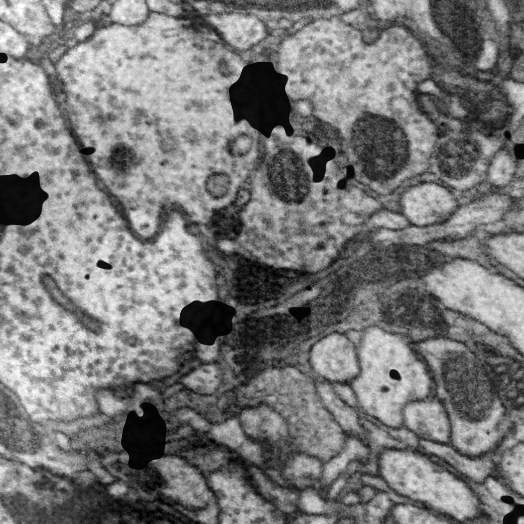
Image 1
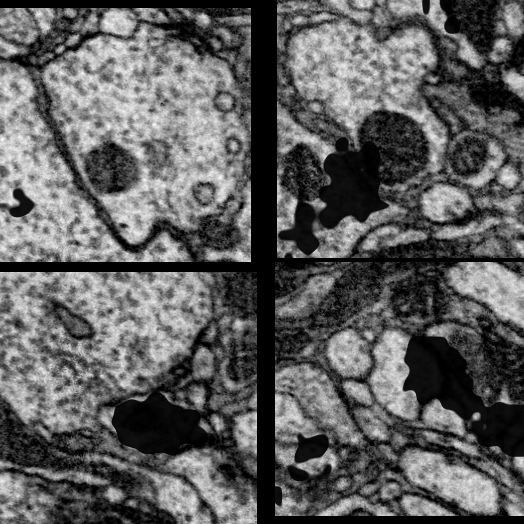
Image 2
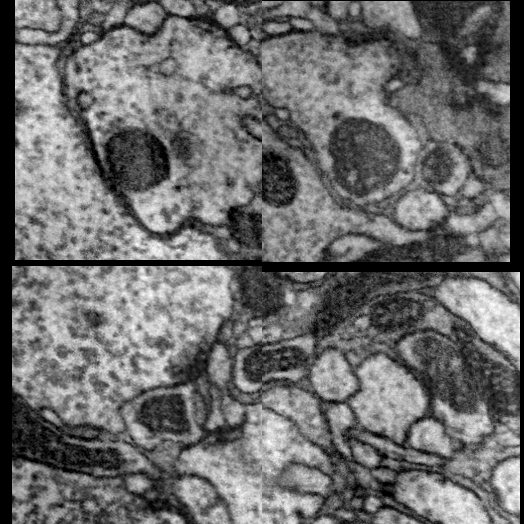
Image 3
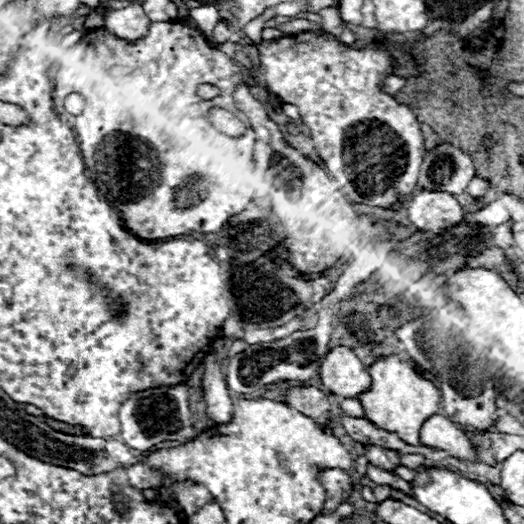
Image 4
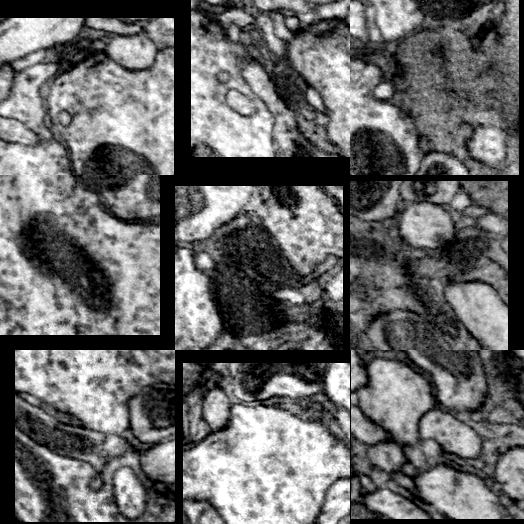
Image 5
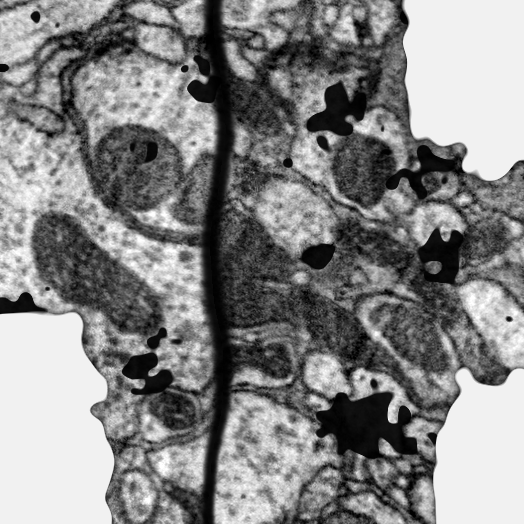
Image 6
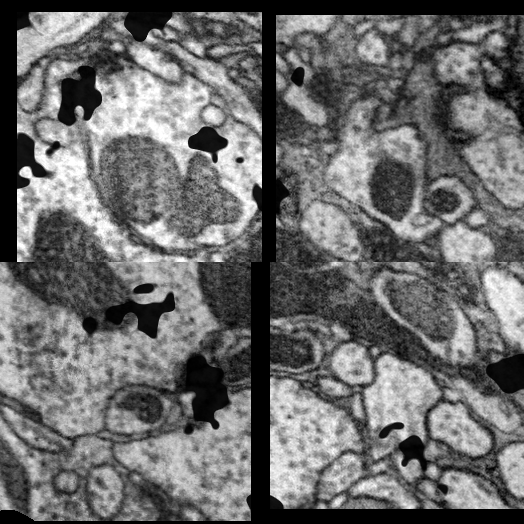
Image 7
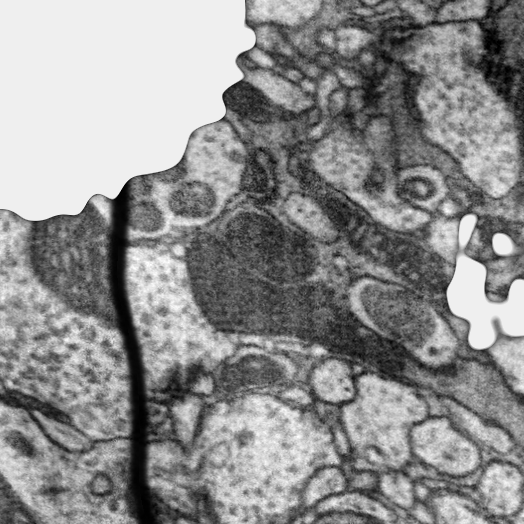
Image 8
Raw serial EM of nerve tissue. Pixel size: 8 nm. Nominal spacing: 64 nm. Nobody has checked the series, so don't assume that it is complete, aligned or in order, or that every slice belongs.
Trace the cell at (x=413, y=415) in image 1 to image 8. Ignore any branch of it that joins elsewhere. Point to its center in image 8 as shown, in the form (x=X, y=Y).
(x=436, y=443)

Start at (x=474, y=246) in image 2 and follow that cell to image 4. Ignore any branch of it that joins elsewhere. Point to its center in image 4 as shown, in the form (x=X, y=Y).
(x=495, y=261)

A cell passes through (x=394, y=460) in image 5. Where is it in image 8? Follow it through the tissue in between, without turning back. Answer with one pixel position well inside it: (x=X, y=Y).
(x=397, y=488)

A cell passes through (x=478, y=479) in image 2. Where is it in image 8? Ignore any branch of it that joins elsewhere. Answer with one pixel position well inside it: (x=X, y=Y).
(x=459, y=518)

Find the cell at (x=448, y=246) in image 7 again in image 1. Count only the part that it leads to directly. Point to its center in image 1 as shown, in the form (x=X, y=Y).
(x=426, y=203)

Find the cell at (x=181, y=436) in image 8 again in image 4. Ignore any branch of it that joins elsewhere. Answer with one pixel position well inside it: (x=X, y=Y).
(x=220, y=407)

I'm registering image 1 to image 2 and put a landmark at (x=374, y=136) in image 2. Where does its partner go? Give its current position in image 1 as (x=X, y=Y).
(x=360, y=141)

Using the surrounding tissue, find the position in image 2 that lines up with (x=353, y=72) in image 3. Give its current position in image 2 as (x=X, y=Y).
(x=382, y=67)

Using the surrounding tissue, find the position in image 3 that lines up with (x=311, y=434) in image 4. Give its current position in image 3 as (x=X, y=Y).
(x=301, y=440)

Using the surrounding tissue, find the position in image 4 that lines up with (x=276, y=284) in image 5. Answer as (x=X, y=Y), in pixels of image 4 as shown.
(x=287, y=276)

